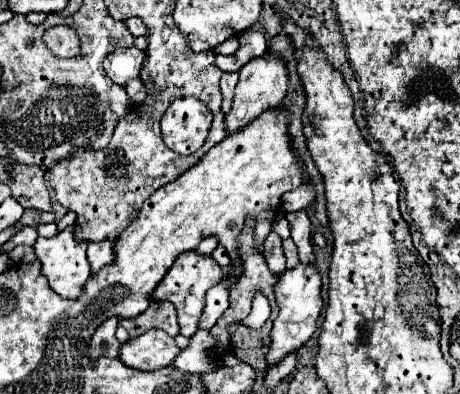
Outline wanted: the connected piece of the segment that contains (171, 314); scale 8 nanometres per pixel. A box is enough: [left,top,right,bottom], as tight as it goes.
[119,301,179,337]

